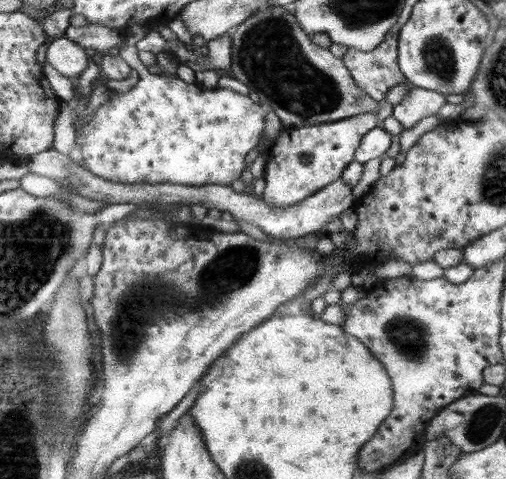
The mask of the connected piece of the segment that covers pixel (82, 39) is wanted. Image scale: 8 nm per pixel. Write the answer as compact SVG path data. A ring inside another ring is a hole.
M86 25L85 27L68 27L64 33L66 39L72 43L78 43L85 51L106 51L114 49L122 44L123 37L118 35L118 31L112 31L104 25Z

